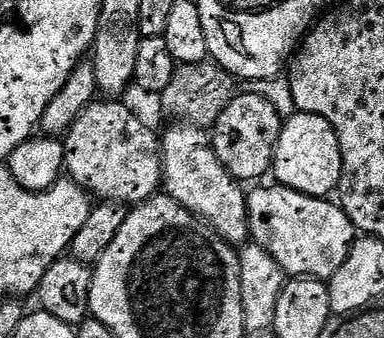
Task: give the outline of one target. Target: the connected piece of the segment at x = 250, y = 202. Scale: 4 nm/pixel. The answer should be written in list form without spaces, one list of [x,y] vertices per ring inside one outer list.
[[[257,185],[252,188],[257,190],[249,194],[247,191],[246,217],[251,241],[272,256],[285,275],[331,280],[358,237],[356,225],[335,201],[299,194],[288,186],[271,185]]]

